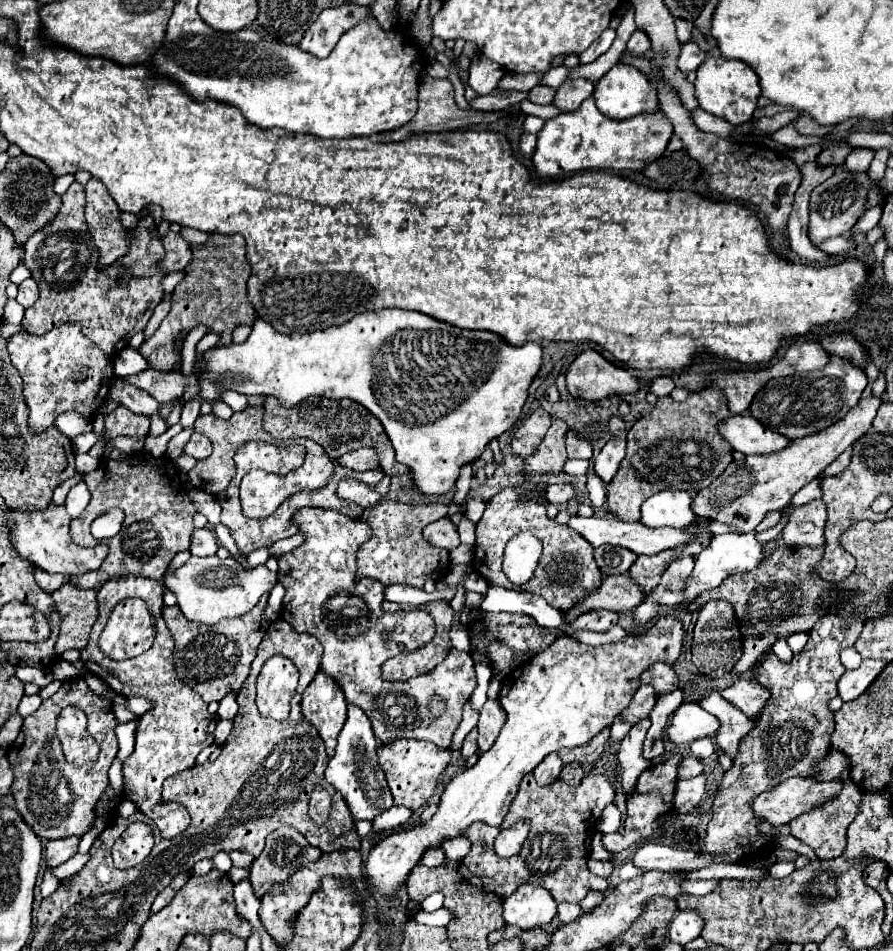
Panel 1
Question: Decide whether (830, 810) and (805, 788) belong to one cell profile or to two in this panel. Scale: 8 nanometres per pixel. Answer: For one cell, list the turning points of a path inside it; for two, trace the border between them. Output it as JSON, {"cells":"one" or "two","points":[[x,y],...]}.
{"cells":"two","points":[[789,824],[797,817],[803,816],[803,813],[808,813],[811,809],[818,808],[825,801],[838,796],[839,791],[842,789],[842,780]]}

